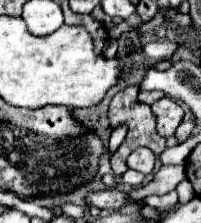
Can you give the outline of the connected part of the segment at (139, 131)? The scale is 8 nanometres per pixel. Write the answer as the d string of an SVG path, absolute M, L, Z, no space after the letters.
M127 86L119 90L111 104L109 104L109 128L115 130L117 126L127 126L127 138L119 146L119 150L113 154L113 172L121 176L127 170L127 156L139 148L147 146L155 154L161 154L165 148L165 138L161 138L155 132L155 118L147 104L143 104L139 98L137 86Z

